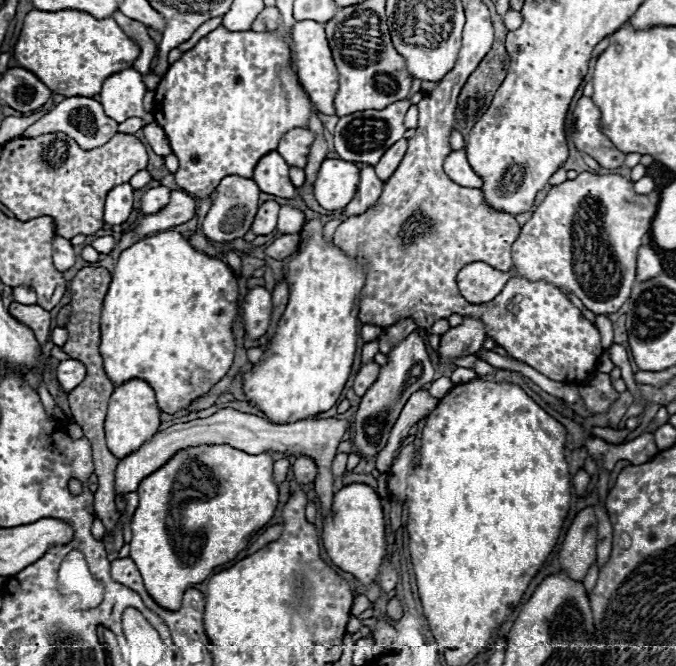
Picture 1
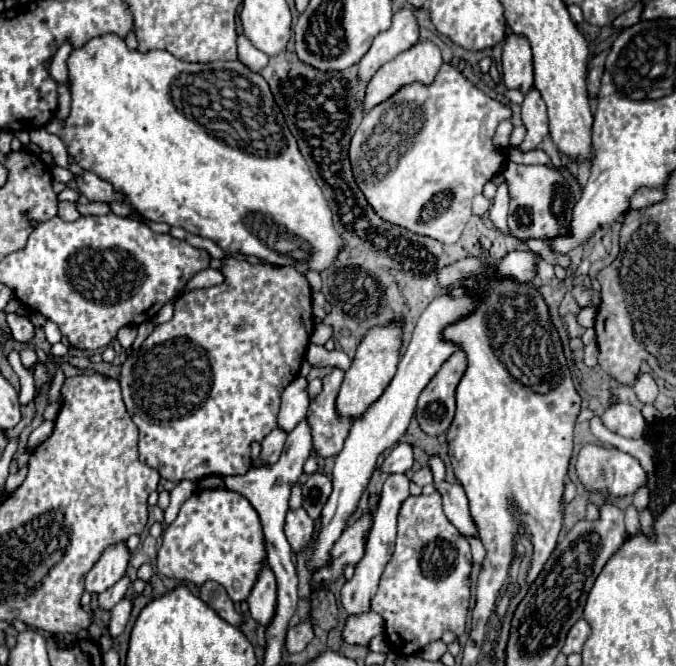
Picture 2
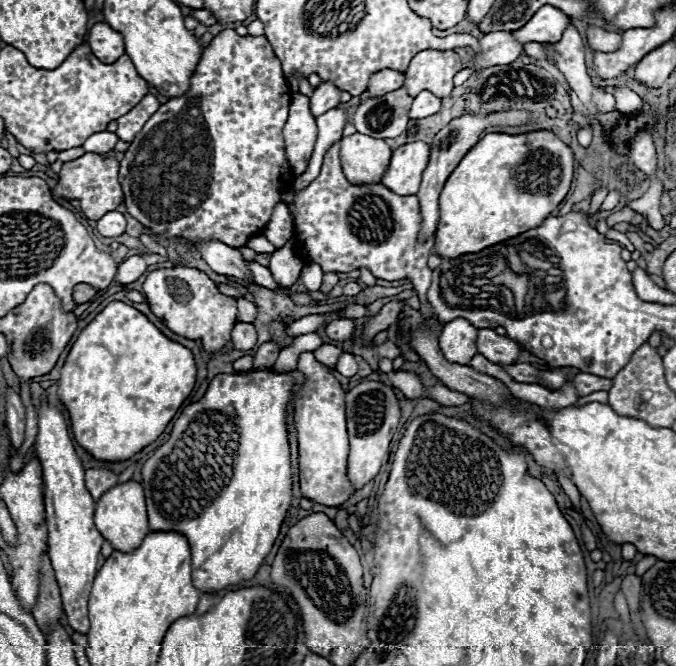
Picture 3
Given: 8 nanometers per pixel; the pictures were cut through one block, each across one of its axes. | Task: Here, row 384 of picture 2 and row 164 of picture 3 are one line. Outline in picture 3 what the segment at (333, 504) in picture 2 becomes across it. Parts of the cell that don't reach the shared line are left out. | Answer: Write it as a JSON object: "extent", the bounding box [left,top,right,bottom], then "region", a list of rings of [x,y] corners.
{"extent":[382,142,430,196],"region":[[[410,142],[392,152],[382,184],[400,196],[416,194],[422,182],[422,172],[428,164],[430,146],[424,142]]]}

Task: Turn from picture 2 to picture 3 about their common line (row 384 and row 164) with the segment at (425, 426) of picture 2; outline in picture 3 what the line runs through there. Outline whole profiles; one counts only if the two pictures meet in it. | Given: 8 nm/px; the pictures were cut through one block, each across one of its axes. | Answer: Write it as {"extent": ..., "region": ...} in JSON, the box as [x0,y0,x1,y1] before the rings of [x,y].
{"extent":[418,110,530,242],"region":[[[510,110],[510,112],[496,112],[496,114],[488,114],[488,116],[474,116],[474,114],[468,114],[468,116],[462,116],[462,118],[456,118],[452,120],[448,126],[444,126],[432,140],[430,144],[430,158],[428,158],[428,166],[422,174],[422,186],[418,190],[418,200],[420,200],[420,214],[422,214],[422,228],[420,228],[420,234],[418,234],[418,240],[420,242],[426,242],[430,238],[434,238],[436,234],[436,228],[438,228],[438,196],[448,180],[448,176],[452,174],[452,170],[456,168],[456,164],[460,164],[460,160],[464,158],[464,152],[468,152],[468,148],[472,148],[480,134],[484,132],[486,126],[520,126],[524,124],[526,120],[530,120],[530,114],[528,112],[520,112],[520,110]]]}

